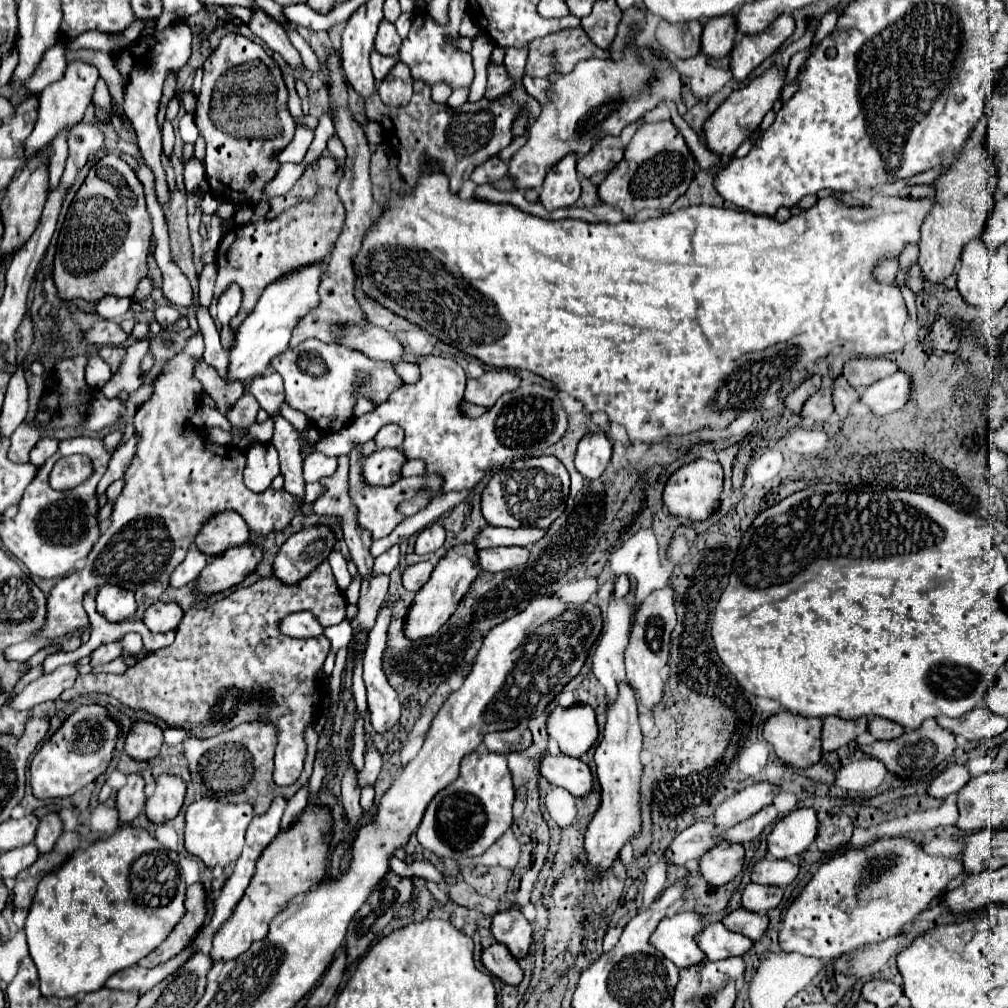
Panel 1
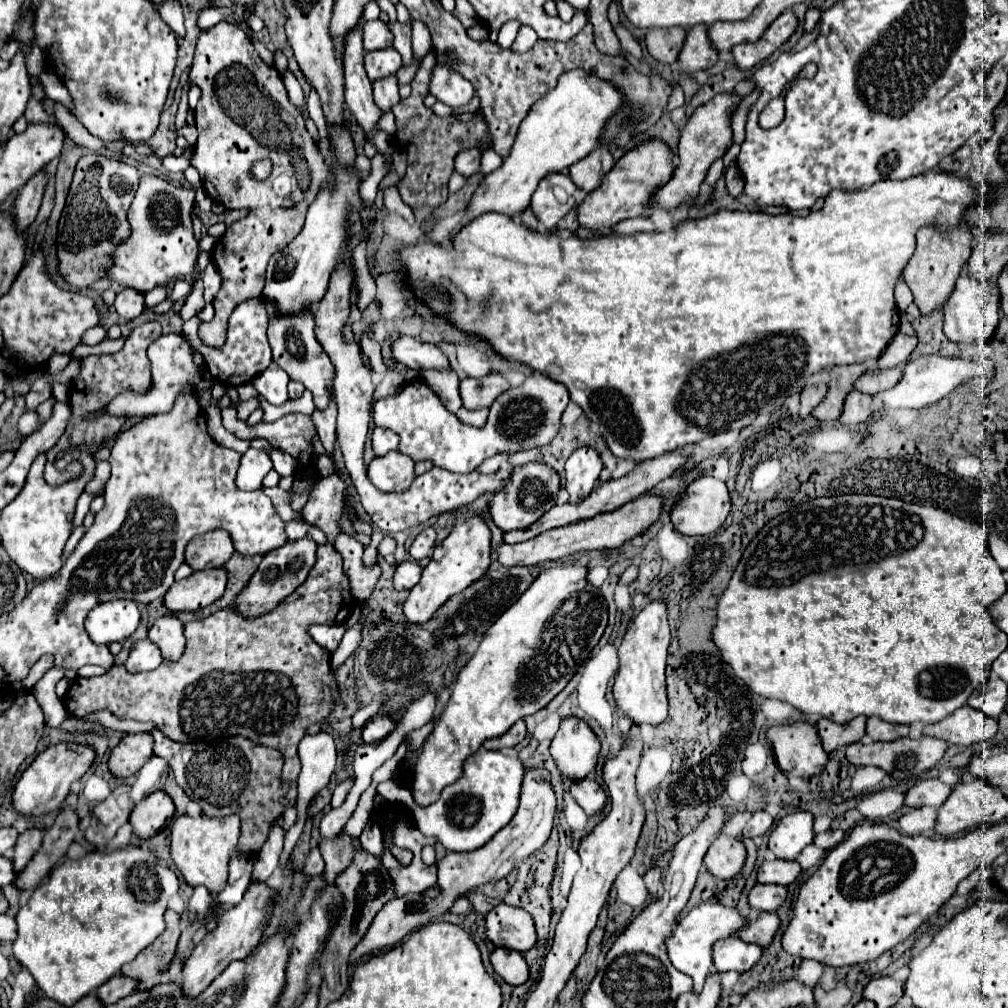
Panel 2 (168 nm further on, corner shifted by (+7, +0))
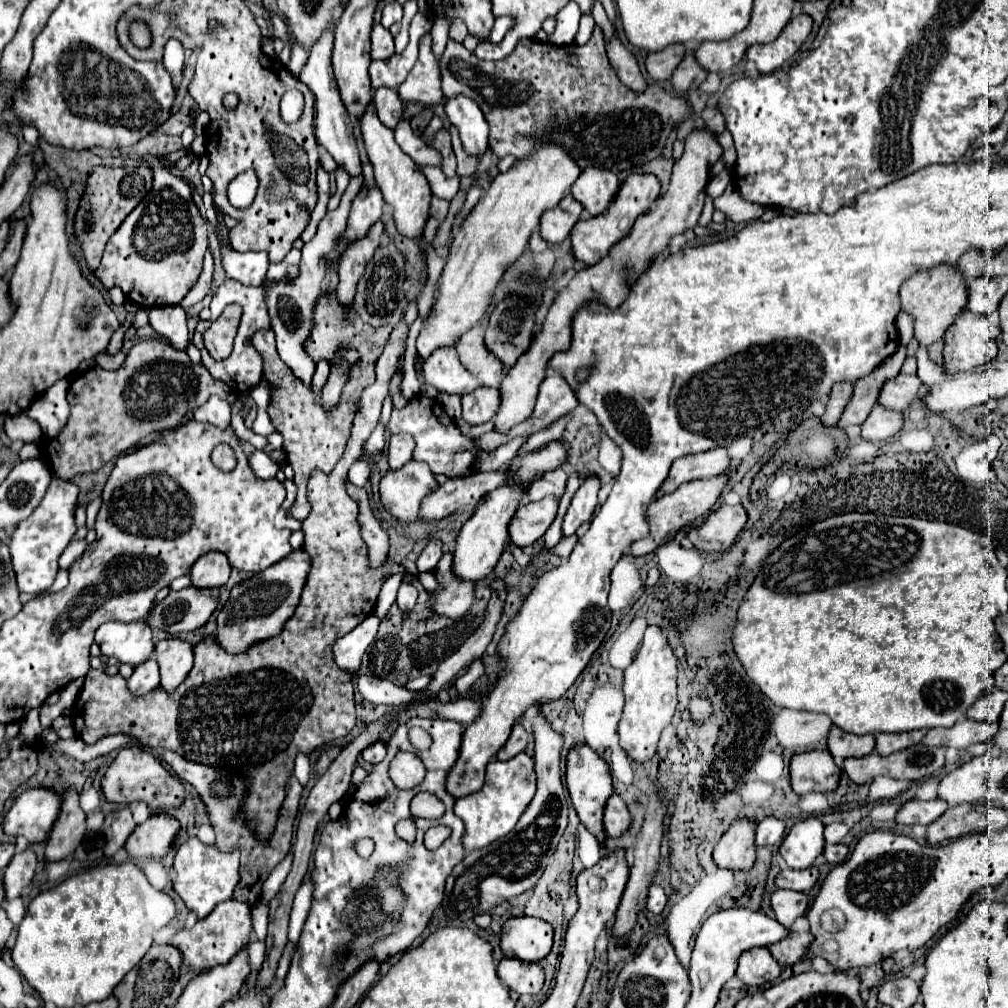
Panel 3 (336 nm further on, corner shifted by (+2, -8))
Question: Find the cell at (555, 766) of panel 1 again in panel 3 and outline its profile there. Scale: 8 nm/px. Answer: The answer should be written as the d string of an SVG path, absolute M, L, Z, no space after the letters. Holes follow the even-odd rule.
M614 793L604 805L604 829L608 837L622 835L630 825L630 813L624 805L624 801Z

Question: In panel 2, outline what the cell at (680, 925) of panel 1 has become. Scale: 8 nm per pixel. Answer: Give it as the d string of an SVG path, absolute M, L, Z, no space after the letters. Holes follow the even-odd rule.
M707 901L701 903L697 907L693 907L673 929L673 935L667 939L667 951L671 957L671 963L687 973L693 979L693 993L701 993L703 983L707 979L707 975L711 975L715 971L713 967L713 943L725 937L733 937L739 929L743 929L747 925L747 919L733 907L727 907L723 903L717 901Z

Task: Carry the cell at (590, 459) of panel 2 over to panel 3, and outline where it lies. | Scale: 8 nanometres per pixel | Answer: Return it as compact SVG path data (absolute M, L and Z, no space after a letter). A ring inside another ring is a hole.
M588 475L584 479L584 483L580 485L580 489L576 491L576 495L572 497L572 503L568 507L568 513L564 517L564 535L572 535L576 533L576 529L588 521L598 505L598 489L600 489L600 481L596 475Z

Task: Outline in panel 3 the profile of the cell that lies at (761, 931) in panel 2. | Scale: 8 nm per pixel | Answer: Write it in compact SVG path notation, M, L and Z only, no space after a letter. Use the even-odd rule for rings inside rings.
M790 931L782 941L768 945L768 951L782 967L786 967L786 965L798 963L802 959L802 955L806 953L806 947L812 943L812 939L814 937L806 931Z

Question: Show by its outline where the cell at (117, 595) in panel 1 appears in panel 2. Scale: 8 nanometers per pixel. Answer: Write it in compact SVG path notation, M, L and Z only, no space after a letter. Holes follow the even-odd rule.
M107 601L87 615L85 629L93 643L121 643L135 633L139 619L141 613L135 601Z

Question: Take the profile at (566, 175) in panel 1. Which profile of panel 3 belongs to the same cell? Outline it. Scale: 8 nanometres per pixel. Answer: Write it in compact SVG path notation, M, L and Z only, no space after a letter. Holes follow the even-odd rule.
M572 195L562 197L558 207L548 209L548 211L542 213L540 235L550 243L564 241L570 235L576 221L580 219L582 211L584 211L584 207Z

